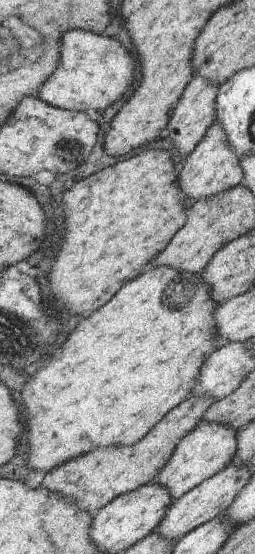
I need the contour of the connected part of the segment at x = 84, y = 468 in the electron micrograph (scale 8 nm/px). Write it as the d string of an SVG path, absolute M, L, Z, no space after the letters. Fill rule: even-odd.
M191 395L161 418L161 421L139 442L130 446L98 447L88 451L87 454L73 458L69 463L59 465L46 473L41 487L64 495L69 501L77 503L81 511L87 510L94 514L113 499L119 498L121 494L127 494L128 491L155 481L156 475L172 457L177 445L196 429L209 407L216 401L209 396Z

